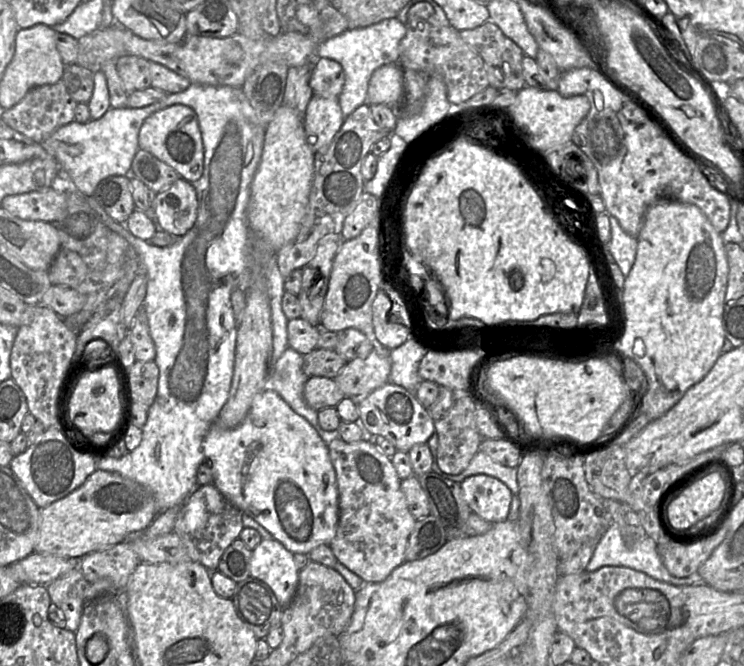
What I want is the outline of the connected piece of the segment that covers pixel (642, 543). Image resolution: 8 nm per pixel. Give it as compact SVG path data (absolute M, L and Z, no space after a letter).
M614 522L611 523L599 541L588 565L586 566L586 571L593 572L604 566L621 566L632 568L647 574L655 580L676 586L693 585L697 582L702 582L697 578L697 576L678 578L671 575L662 563L661 557L657 551L657 543L646 534L637 536L637 541L632 546L626 546L620 529L617 523Z

